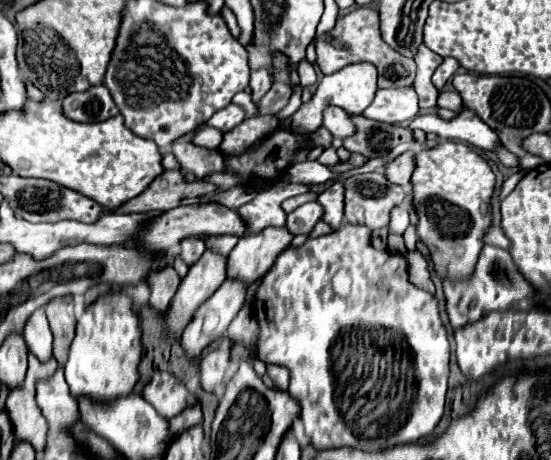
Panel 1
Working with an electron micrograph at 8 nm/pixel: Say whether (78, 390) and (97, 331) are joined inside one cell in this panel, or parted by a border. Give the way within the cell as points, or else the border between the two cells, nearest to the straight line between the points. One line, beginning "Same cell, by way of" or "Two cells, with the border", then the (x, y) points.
Same cell, by way of (75, 382), (73, 365), (86, 349)

